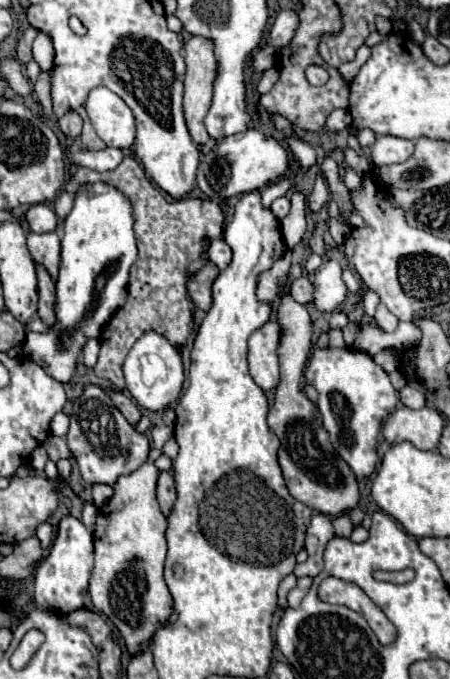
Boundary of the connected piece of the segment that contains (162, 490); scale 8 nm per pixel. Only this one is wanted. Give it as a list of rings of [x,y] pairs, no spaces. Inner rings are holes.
[[[162,471],[158,477],[158,503],[162,513],[170,515],[176,503],[176,487],[174,487],[174,477],[170,471]]]

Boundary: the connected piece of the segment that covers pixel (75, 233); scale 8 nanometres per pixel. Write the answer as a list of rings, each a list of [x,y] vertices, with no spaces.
[[[102,181],[80,185],[74,207],[64,219],[62,265],[56,283],[56,325],[48,333],[28,331],[22,345],[24,355],[60,383],[68,383],[84,343],[90,337],[98,337],[102,325],[126,303],[128,271],[136,257],[130,199],[114,185]]]

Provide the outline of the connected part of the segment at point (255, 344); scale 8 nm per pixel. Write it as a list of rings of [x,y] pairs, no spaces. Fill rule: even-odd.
[[[270,319],[248,339],[250,375],[264,391],[274,389],[280,381],[280,363],[278,363],[280,335],[282,327],[278,319]]]

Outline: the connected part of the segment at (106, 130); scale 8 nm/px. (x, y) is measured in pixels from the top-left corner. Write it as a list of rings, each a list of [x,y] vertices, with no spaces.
[[[94,87],[84,107],[92,127],[108,147],[126,149],[134,143],[136,125],[132,109],[116,93],[106,87]]]

